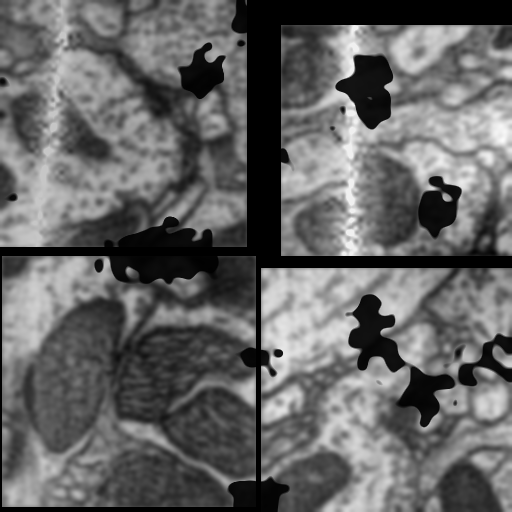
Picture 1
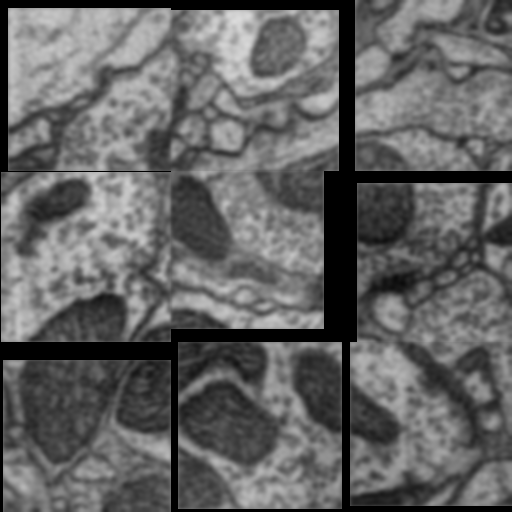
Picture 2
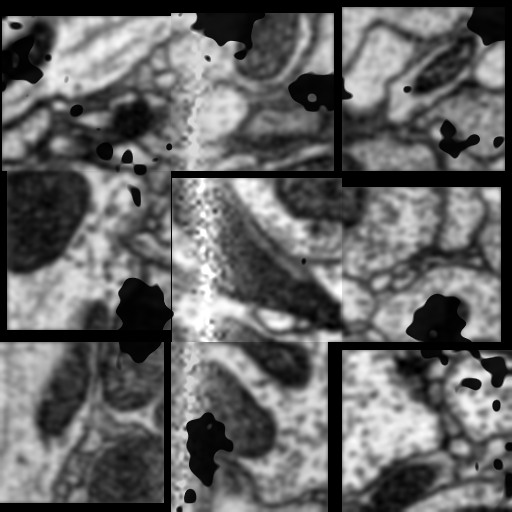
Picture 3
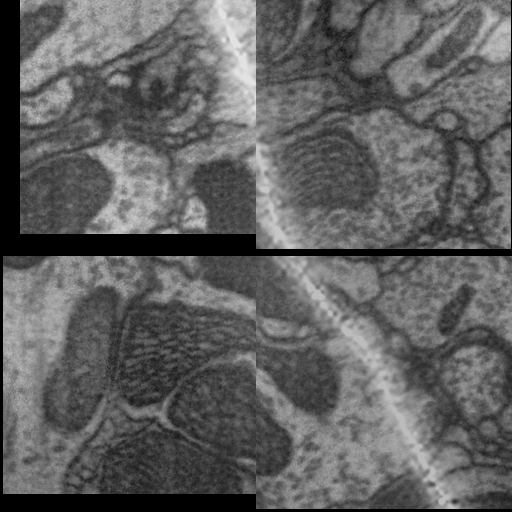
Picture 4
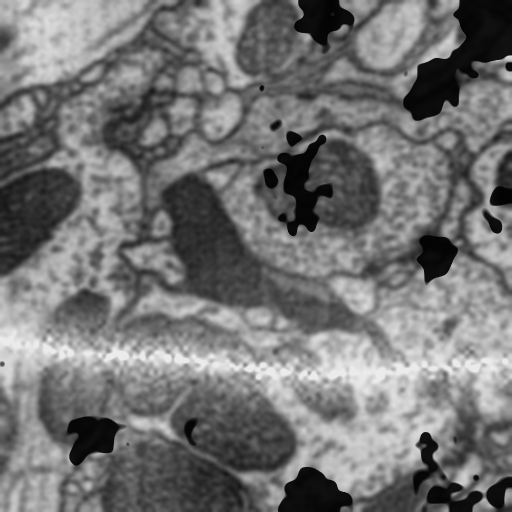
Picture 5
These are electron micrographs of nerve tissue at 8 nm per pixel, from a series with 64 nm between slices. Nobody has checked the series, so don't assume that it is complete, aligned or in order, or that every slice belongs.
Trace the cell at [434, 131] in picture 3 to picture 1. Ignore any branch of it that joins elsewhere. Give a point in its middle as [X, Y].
[486, 158]

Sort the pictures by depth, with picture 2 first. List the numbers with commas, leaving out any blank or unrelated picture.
2, 1, 5, 4, 3

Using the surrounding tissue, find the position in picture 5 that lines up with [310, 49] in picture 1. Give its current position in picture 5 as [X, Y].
[274, 11]

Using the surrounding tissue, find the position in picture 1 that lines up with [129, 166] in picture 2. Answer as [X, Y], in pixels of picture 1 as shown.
[381, 438]

